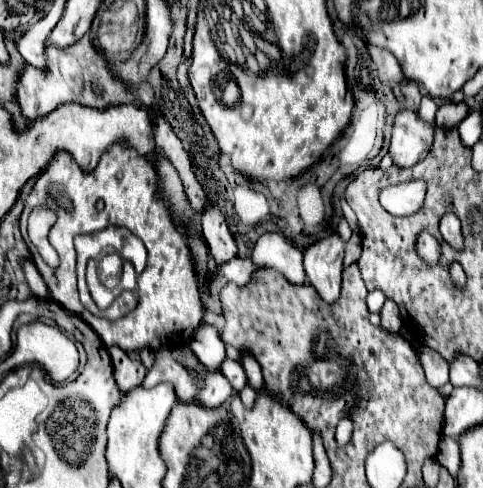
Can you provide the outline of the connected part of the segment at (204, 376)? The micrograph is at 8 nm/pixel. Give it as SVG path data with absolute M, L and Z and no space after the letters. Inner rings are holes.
M197 367L197 373L203 381L203 387L201 387L199 399L197 399L201 405L219 407L221 403L225 403L231 397L233 389L227 383L227 379L223 379L221 371L215 371L215 375L211 375L211 373L205 373L203 367Z

